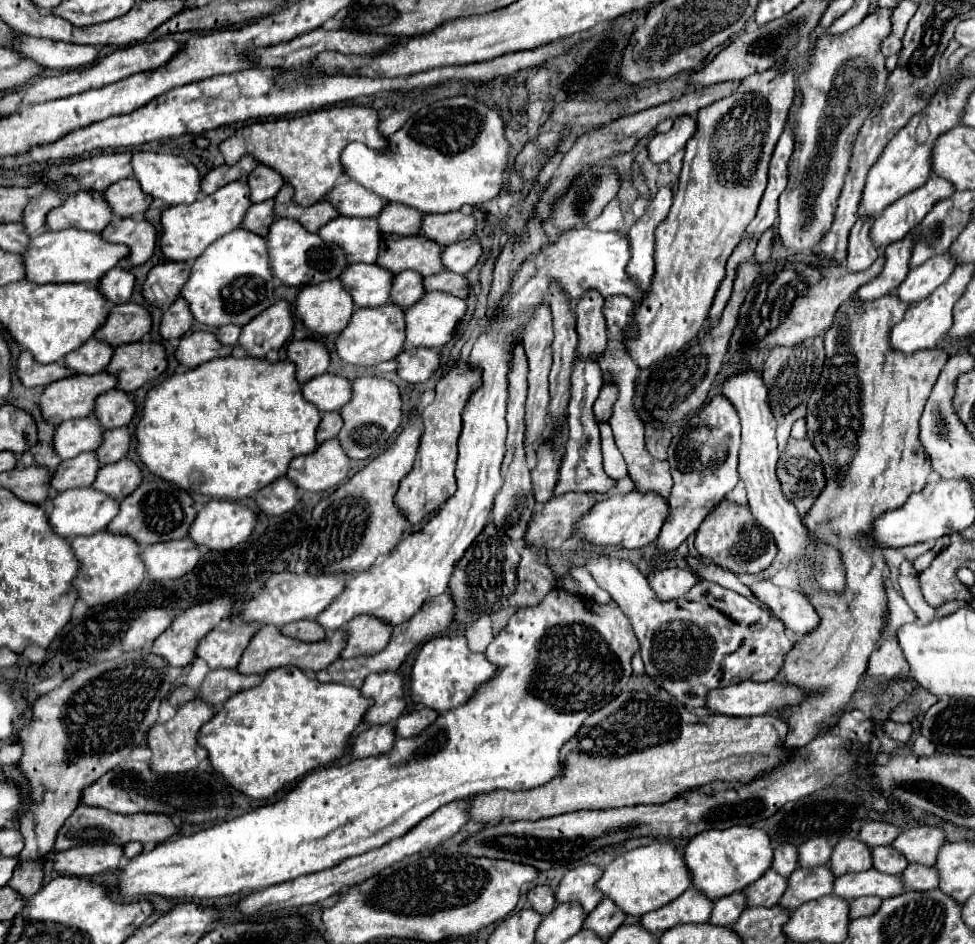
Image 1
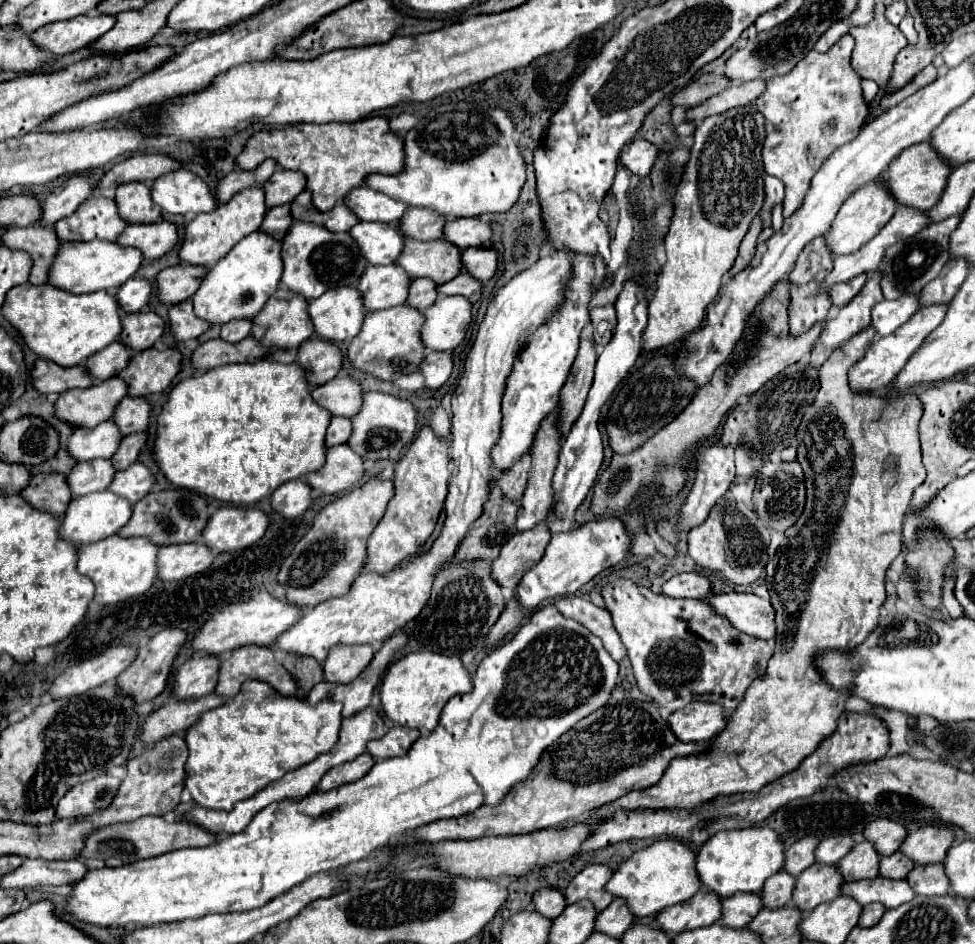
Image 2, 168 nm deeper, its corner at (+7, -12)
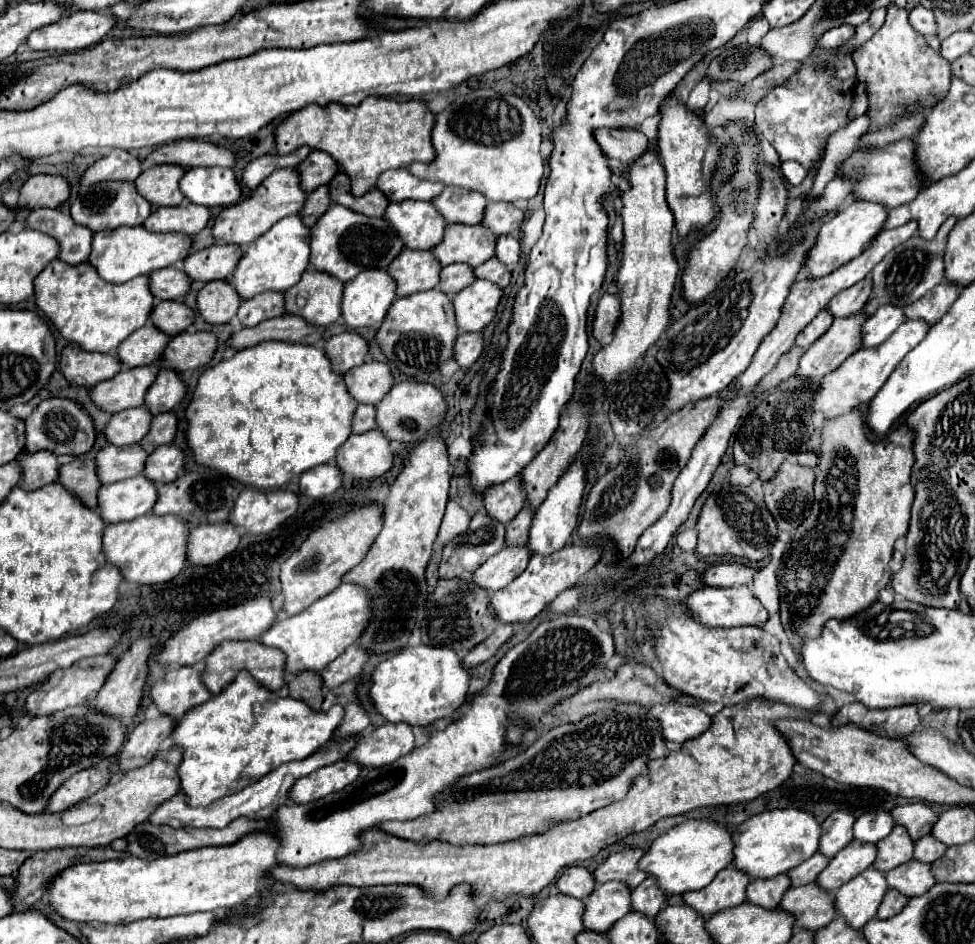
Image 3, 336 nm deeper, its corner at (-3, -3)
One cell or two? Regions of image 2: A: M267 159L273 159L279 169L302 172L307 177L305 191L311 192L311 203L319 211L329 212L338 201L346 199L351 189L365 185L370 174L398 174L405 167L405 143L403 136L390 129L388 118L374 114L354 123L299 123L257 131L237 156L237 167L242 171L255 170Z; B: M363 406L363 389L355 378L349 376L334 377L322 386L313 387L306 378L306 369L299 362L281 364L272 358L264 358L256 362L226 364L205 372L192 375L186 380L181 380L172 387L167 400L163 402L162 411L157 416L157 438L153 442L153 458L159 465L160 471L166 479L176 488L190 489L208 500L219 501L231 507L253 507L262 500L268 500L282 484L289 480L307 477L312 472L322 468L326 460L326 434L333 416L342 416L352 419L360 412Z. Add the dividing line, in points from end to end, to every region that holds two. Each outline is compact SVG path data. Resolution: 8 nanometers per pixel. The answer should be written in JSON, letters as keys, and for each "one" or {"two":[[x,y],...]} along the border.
{"A":"one","B":{"two":[[313,387],[311,389],[312,397],[333,415]]}}

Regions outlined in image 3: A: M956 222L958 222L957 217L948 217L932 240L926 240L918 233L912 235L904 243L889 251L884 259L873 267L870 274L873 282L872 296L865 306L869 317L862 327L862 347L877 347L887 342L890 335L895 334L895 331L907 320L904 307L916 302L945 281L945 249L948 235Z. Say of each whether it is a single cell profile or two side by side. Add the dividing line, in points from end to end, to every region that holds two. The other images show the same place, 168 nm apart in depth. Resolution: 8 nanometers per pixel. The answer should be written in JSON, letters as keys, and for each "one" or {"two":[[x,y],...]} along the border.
{"A":{"two":[[903,308],[895,304],[886,303],[880,305],[871,316]]}}

